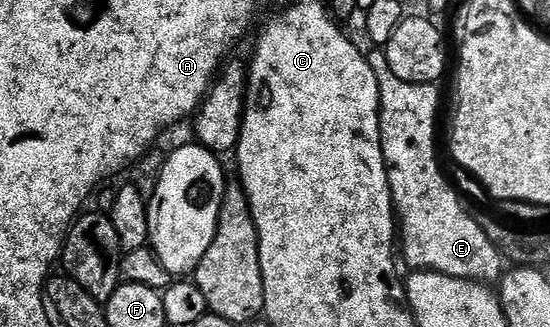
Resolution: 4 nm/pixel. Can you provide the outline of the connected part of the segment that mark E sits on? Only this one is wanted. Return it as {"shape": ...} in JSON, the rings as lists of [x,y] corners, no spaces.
{"shape":[[[375,48],[367,54],[367,63],[379,81],[379,131],[383,159],[387,165],[387,179],[391,189],[391,201],[397,215],[397,226],[401,231],[401,258],[411,265],[412,271],[435,270],[438,274],[463,278],[467,282],[495,284],[505,273],[505,259],[485,236],[483,223],[474,218],[463,207],[459,194],[447,183],[439,158],[435,155],[435,121],[439,118],[439,86],[435,84],[413,84],[397,80],[393,68],[389,68],[387,51]]]}

